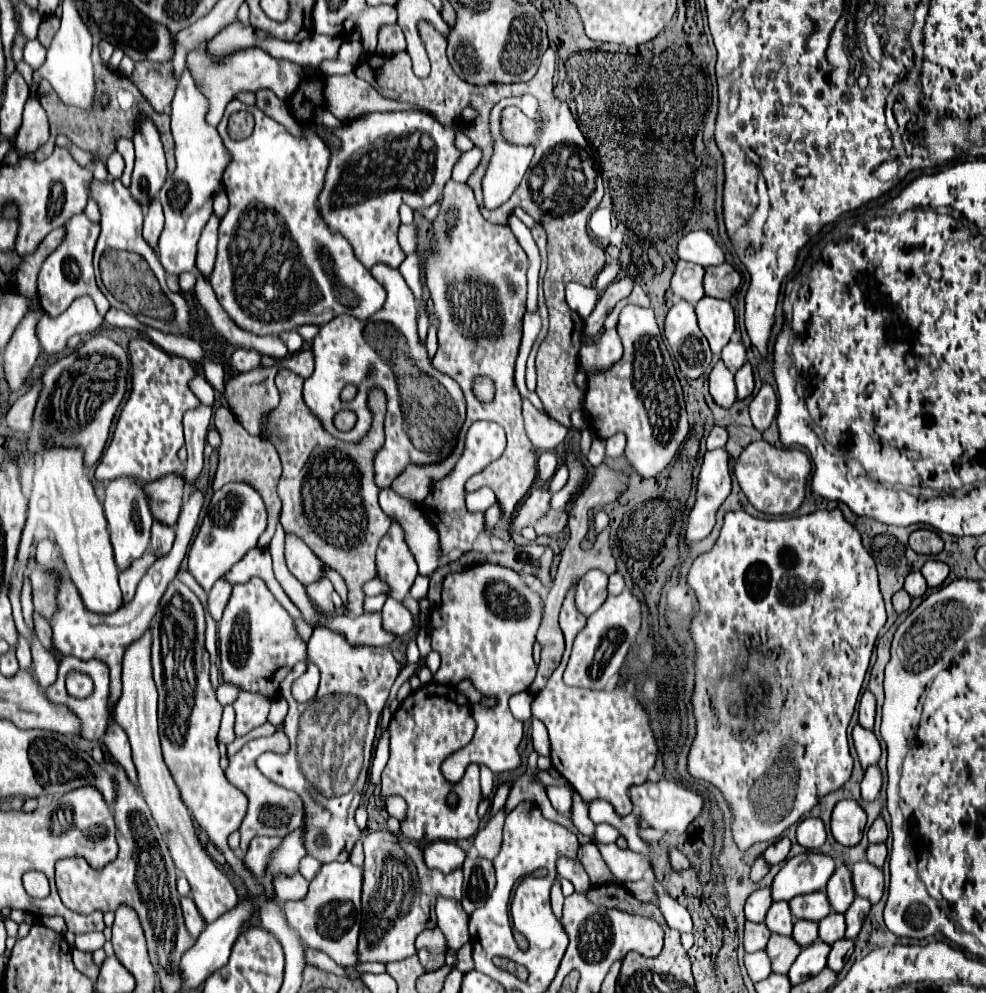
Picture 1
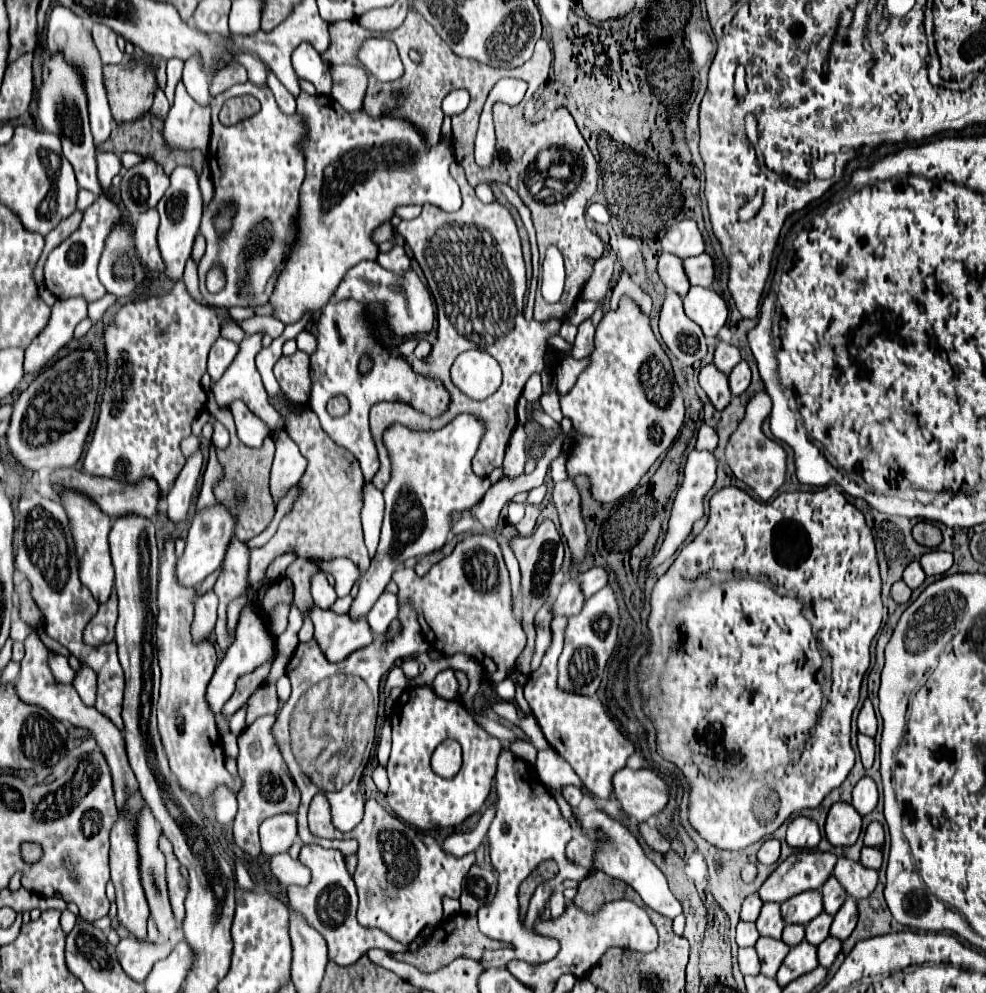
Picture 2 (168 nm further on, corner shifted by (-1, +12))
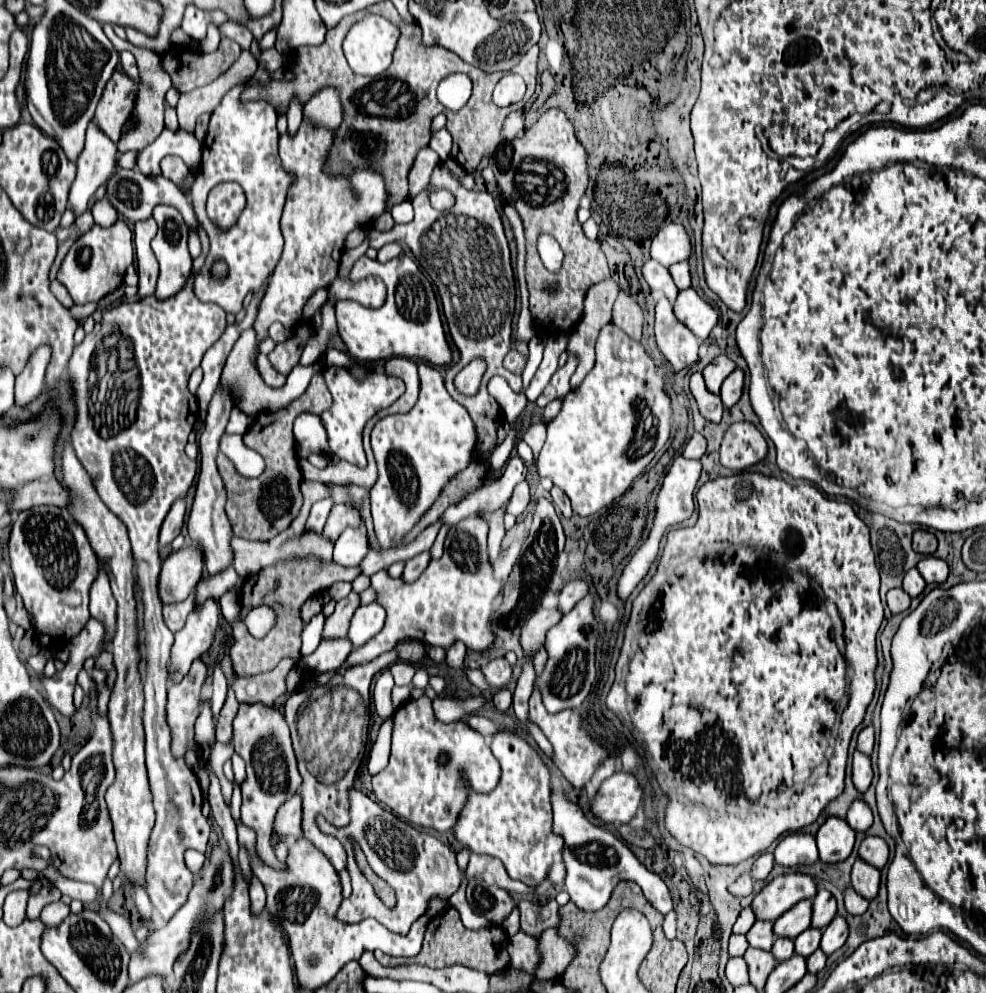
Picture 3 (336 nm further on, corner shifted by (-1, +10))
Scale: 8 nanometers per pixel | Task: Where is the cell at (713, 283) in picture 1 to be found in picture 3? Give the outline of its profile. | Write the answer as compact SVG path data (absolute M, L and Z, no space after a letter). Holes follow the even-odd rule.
M679 262L679 264L673 264L669 268L675 284L679 290L685 290L691 286L691 272L689 272L689 262Z

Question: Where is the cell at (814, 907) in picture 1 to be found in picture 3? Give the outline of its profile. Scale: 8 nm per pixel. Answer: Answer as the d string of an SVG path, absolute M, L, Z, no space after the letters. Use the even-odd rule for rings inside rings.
M811 900L797 902L797 906L793 906L793 910L787 910L785 914L781 914L781 918L777 918L777 922L773 926L775 936L797 938L803 930L807 930L811 926L811 914L813 914Z

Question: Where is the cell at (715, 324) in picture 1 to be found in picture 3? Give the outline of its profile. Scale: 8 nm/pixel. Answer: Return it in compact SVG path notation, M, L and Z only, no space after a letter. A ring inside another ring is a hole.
M693 288L679 292L675 300L675 314L677 320L683 322L689 330L693 330L693 334L701 342L707 340L709 332L719 320L719 312L709 302L705 302Z

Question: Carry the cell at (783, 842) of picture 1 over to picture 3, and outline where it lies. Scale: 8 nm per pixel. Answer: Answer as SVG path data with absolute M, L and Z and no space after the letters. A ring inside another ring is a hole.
M771 852L761 854L761 856L755 860L755 864L753 864L751 876L753 876L755 880L765 880L765 878L769 876L773 864L775 864L775 860L773 860L773 854L771 854Z

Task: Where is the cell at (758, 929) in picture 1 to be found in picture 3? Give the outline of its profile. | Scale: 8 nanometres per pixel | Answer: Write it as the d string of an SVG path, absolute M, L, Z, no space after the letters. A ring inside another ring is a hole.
M731 934L729 956L743 956L747 948L749 948L749 942L747 942L747 938L743 934Z

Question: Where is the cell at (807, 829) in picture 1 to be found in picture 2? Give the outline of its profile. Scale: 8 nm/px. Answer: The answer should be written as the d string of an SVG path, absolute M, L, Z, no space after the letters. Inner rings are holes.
M795 818L789 828L787 828L787 836L785 836L785 842L791 846L791 848L801 848L801 850L815 850L817 844L821 842L821 832L819 832L819 826L809 820L809 818Z

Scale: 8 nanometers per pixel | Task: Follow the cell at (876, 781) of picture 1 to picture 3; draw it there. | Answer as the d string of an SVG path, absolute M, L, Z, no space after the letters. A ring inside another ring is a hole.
M861 796L855 798L855 802L851 804L845 820L849 822L849 826L851 826L855 832L865 832L865 830L873 824L871 806L869 806Z

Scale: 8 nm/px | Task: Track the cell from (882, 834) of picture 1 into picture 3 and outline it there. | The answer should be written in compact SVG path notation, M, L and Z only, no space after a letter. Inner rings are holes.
M867 836L863 842L861 842L861 848L859 848L859 856L873 864L875 868L883 868L887 864L887 856L889 856L889 850L887 850L887 844L883 838L879 836Z

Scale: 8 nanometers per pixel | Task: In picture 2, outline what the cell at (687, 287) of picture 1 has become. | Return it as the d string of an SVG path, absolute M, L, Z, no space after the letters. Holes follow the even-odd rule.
M661 254L659 262L657 262L657 274L661 278L661 282L675 290L679 296L685 296L689 290L689 280L683 272L683 260L673 256L673 254Z

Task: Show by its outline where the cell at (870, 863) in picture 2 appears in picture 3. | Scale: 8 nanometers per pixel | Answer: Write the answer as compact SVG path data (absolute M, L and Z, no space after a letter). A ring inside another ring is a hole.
M857 858L851 872L851 886L865 898L875 898L879 890L879 870L865 860Z

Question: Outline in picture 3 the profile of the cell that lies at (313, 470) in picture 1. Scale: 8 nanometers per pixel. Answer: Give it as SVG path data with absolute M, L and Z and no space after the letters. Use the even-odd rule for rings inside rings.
M337 504L337 506L333 506L333 510L329 514L323 536L335 544L345 528L359 528L359 526L361 526L359 512L349 504Z

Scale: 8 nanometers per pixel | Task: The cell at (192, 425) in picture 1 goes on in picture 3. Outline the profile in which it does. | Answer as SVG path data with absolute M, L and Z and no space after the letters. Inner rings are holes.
M179 498L171 506L171 510L169 510L169 514L167 514L167 518L161 526L161 534L159 534L159 544L161 546L171 544L181 534L181 528L183 528L183 522L185 522L185 510L187 510L185 498Z

